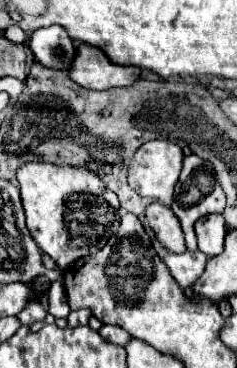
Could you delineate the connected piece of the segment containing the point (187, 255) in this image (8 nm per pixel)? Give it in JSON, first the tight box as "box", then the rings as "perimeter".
{"box":[163,251,209,289],"perimeter":[[[185,251],[181,255],[167,253],[167,257],[163,261],[169,267],[175,281],[183,289],[187,289],[187,287],[193,287],[195,281],[201,277],[209,257],[205,257],[205,253],[201,253],[201,251]]]}

